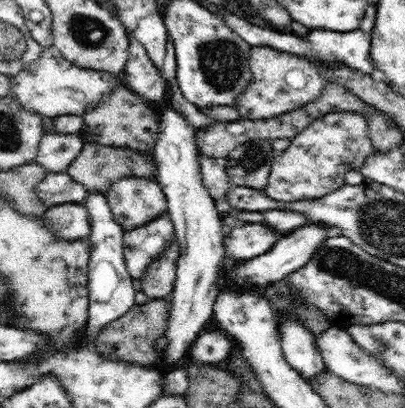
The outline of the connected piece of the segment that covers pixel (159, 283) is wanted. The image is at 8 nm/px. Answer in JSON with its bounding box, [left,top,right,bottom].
[140,239,179,300]

